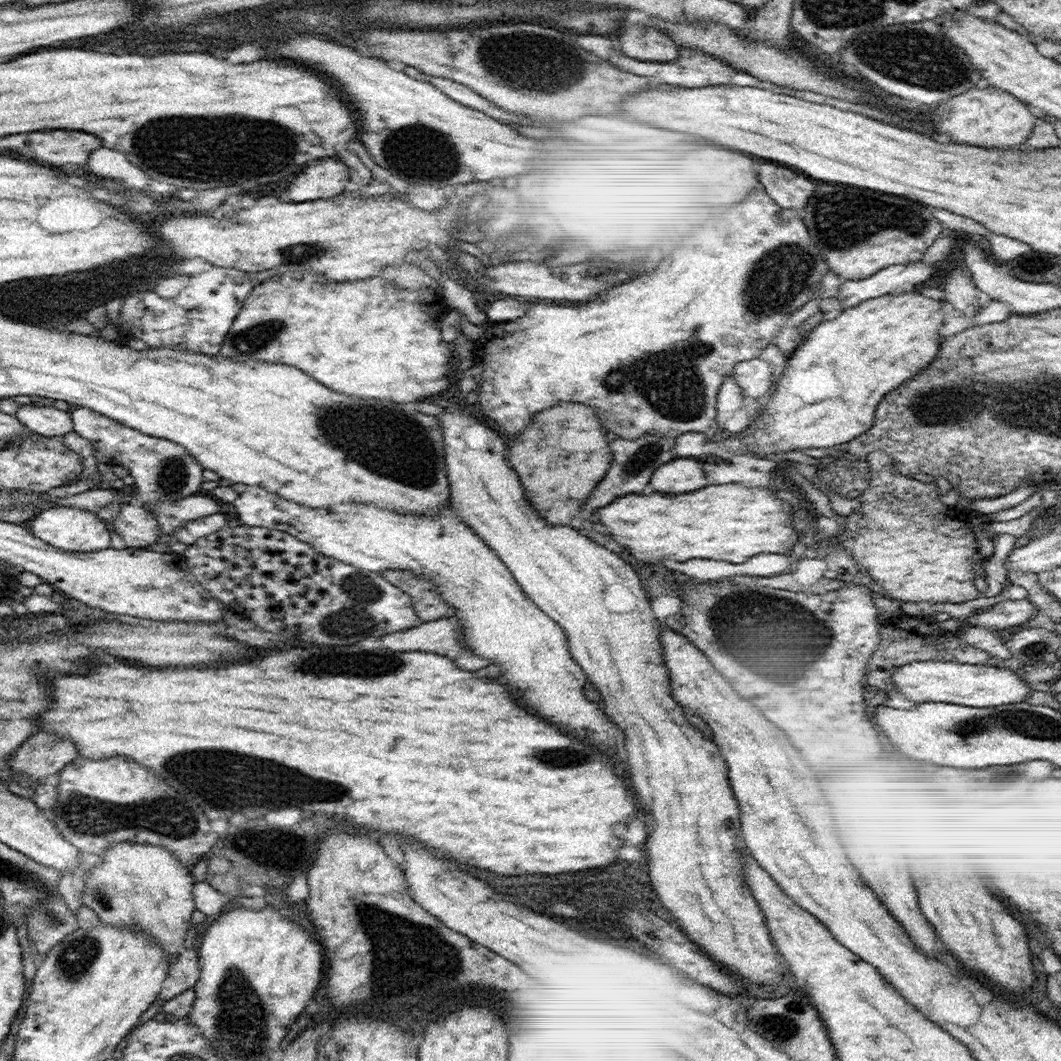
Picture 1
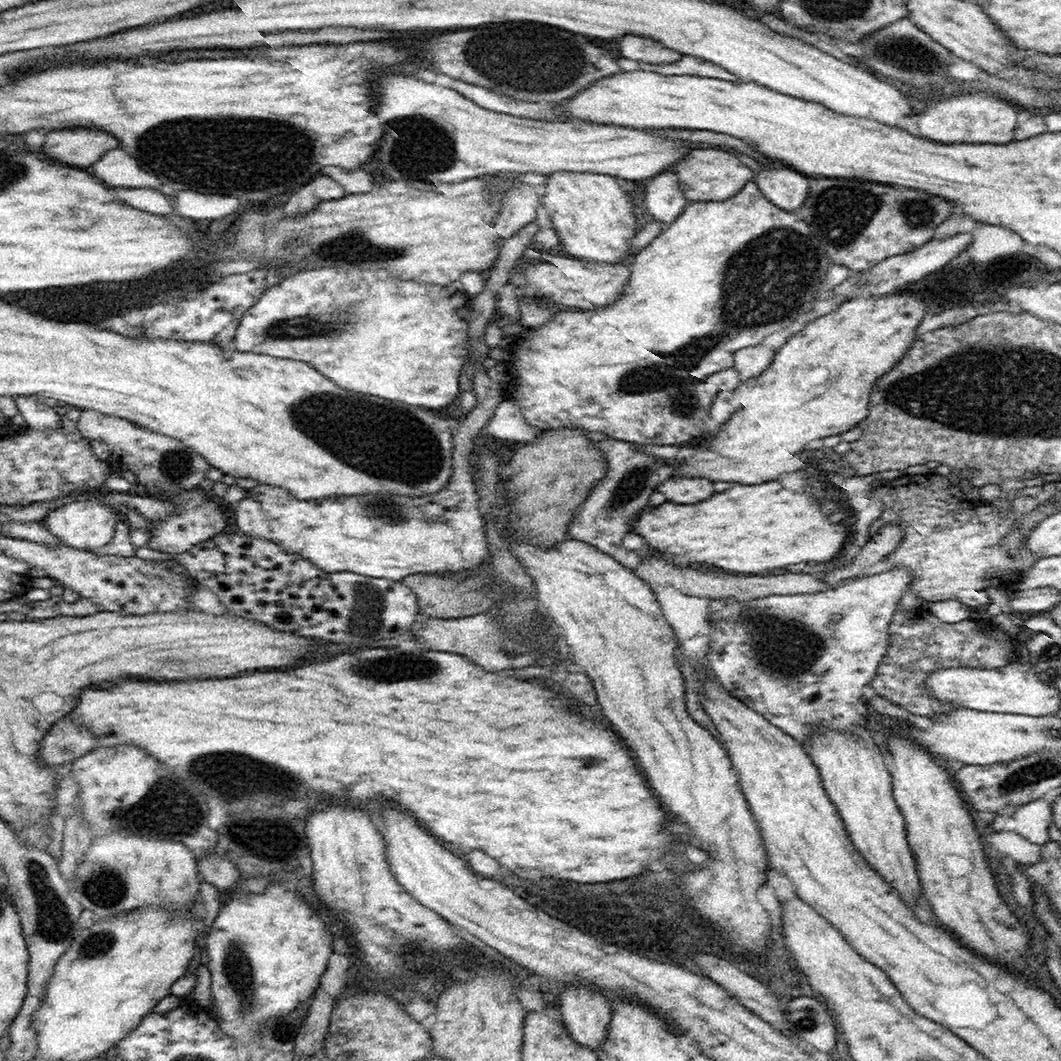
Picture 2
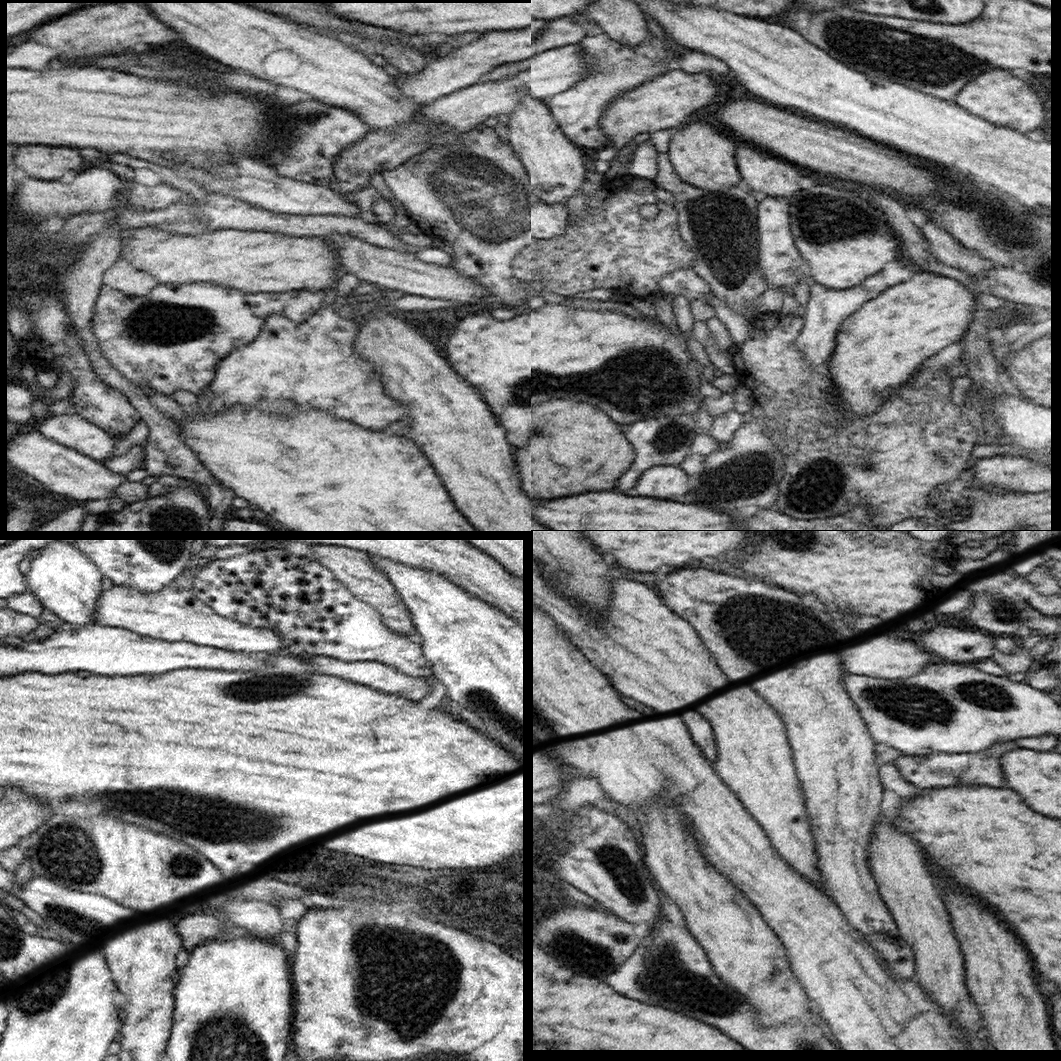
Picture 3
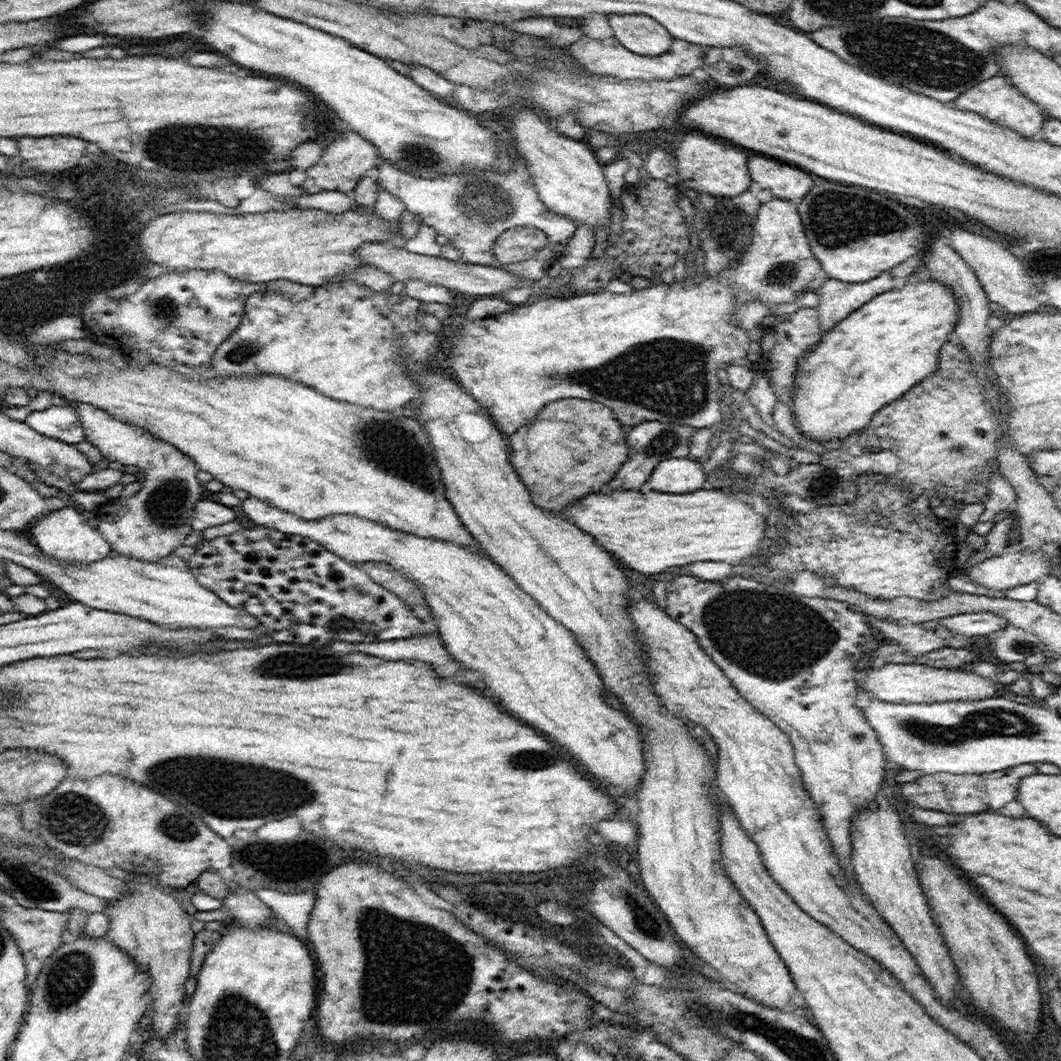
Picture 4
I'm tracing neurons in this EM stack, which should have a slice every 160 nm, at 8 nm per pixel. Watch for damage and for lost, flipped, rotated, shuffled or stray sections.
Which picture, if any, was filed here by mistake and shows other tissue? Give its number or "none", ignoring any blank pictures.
none

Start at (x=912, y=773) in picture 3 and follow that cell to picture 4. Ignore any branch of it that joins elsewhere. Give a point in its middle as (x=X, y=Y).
(x=952, y=793)

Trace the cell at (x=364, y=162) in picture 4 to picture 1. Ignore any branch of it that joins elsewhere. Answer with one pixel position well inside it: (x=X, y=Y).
(x=324, y=179)

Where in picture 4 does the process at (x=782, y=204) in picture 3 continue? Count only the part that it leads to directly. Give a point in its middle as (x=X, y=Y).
(x=656, y=355)

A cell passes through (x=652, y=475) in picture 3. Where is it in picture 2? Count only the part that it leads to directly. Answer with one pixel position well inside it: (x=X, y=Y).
(x=684, y=491)

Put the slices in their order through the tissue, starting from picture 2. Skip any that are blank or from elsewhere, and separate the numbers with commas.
2, 1, 4, 3

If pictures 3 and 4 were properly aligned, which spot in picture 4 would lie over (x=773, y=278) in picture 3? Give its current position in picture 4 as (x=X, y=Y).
(x=782, y=274)

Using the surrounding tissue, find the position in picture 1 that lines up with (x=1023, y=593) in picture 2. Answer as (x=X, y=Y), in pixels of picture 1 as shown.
(x=1031, y=599)

